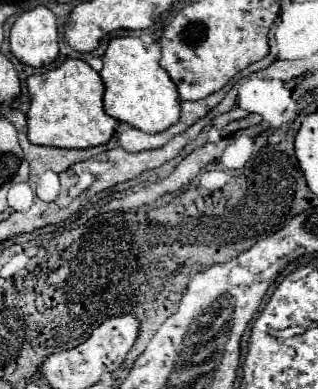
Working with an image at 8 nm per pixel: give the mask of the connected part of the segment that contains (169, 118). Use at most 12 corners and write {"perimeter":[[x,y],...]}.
{"perimeter":[[112,38],[104,110],[146,134],[176,124],[180,100],[160,44]]}

